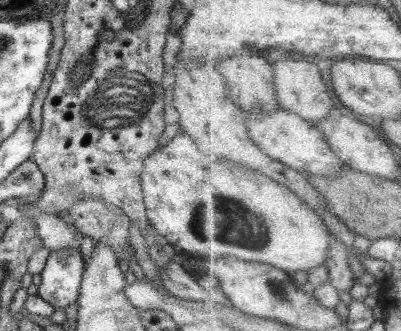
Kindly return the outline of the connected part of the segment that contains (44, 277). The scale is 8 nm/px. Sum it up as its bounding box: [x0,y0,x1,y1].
[37,246,84,311]

